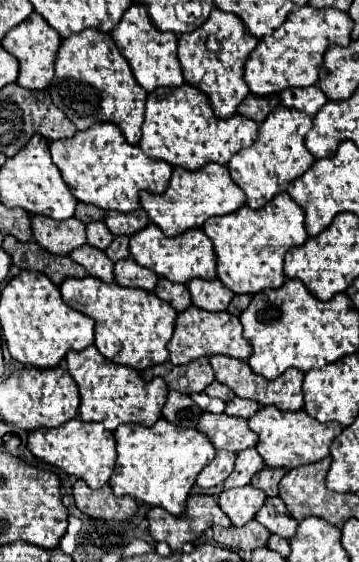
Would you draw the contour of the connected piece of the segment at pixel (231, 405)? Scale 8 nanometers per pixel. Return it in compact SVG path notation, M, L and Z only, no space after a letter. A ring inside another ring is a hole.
M234 397L232 401L226 403L226 415L234 415L234 417L252 417L256 411L258 411L258 403L256 401L250 401L250 399L242 399L242 397Z

